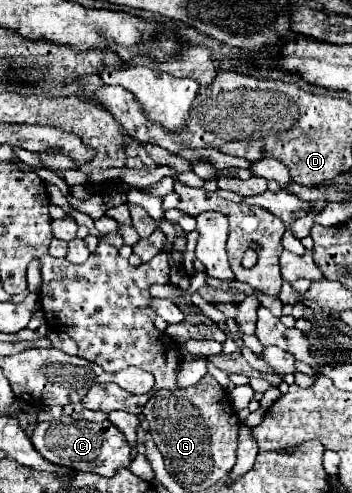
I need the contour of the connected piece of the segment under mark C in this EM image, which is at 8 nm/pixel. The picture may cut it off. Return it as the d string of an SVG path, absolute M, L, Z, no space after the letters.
M68 417L38 423L32 443L40 455L56 465L74 469L74 471L92 471L102 477L112 477L120 467L130 465L130 445L122 431L118 431L110 421L90 423L74 421Z

